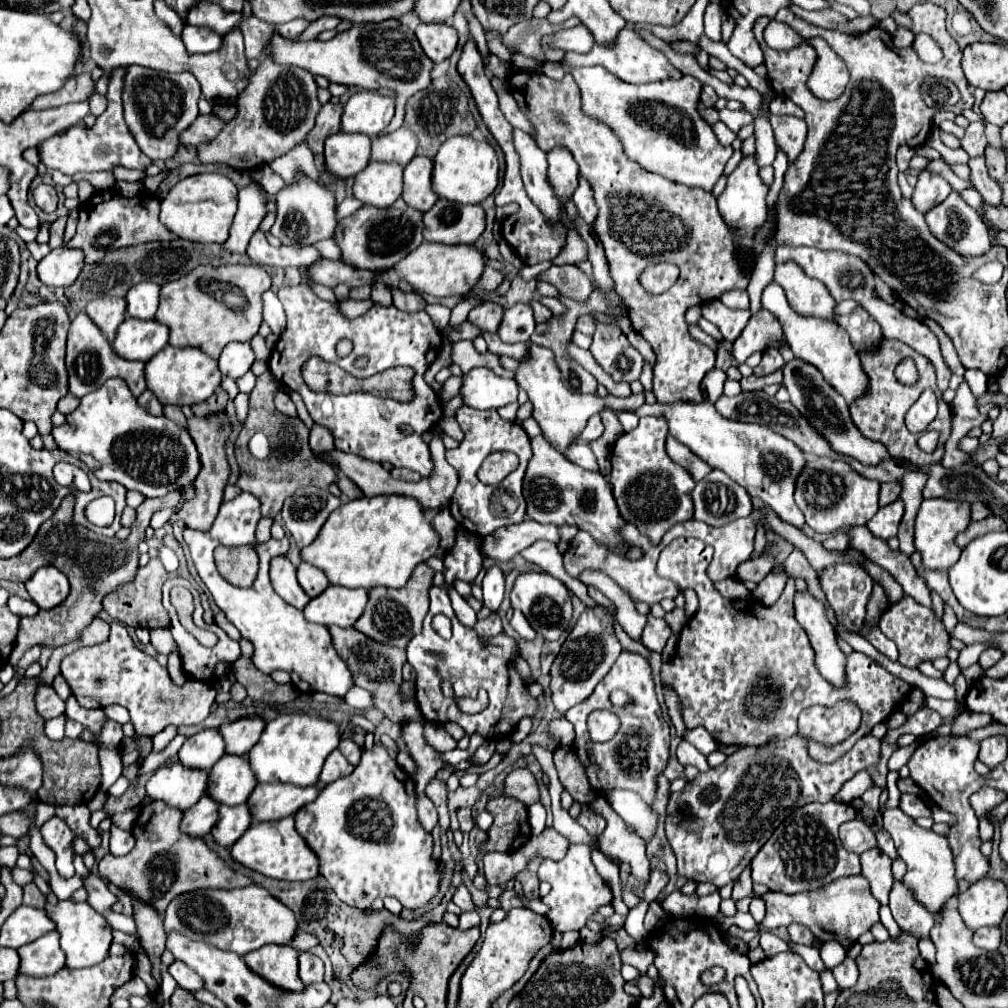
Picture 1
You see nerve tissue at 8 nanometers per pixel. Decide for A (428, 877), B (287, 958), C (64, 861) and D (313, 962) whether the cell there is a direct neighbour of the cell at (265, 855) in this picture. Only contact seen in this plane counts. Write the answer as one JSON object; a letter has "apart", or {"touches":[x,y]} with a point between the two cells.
{"A":{"touches":[307,843]},"B":"apart","C":"apart","D":"apart"}

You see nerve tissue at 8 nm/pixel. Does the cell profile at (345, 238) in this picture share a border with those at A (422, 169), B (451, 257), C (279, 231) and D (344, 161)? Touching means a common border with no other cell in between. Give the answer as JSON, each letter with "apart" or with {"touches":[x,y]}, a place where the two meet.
{"A":{"touches":[411,206]},"B":{"touches":[408,254]},"C":{"touches":[335,228]},"D":"apart"}

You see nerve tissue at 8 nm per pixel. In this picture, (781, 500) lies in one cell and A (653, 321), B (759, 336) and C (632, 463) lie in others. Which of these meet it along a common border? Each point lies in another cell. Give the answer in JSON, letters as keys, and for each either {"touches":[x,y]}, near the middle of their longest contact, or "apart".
{"A":{"touches":[680,400]},"B":"apart","C":{"touches":[658,417]}}

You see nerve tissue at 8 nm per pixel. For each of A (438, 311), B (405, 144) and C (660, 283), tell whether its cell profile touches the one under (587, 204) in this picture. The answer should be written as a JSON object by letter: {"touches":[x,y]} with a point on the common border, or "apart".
{"A":"apart","B":"apart","C":"apart"}

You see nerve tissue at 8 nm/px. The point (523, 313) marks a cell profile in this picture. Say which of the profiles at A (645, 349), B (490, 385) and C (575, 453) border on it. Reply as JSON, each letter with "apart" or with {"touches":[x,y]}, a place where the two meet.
{"A":"apart","B":"apart","C":"apart"}

